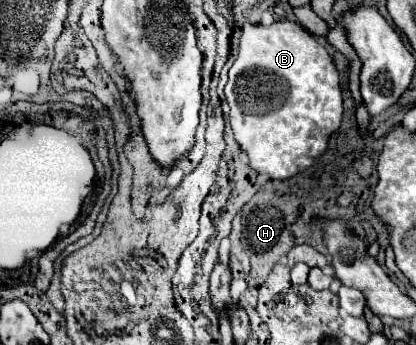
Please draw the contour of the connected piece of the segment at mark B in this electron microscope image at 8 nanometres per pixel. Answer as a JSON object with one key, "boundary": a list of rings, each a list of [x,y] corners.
{"boundary":[[[288,20],[270,26],[242,26],[240,52],[230,68],[224,92],[230,104],[230,124],[236,142],[248,154],[250,166],[258,174],[268,174],[272,180],[286,180],[298,170],[311,167],[328,150],[330,134],[338,130],[342,120],[340,72],[332,56],[302,26]]]}

